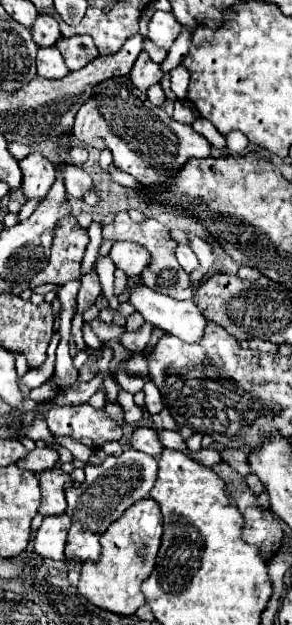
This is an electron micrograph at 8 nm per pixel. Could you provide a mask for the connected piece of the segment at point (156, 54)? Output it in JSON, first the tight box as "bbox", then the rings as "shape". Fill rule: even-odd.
{"bbox":[143,41,169,63],"shape":[[[145,41],[143,45],[145,45],[151,61],[157,61],[157,63],[163,63],[163,59],[165,59],[167,53],[169,53],[167,49],[157,49],[157,45],[153,45],[153,41]]]}

